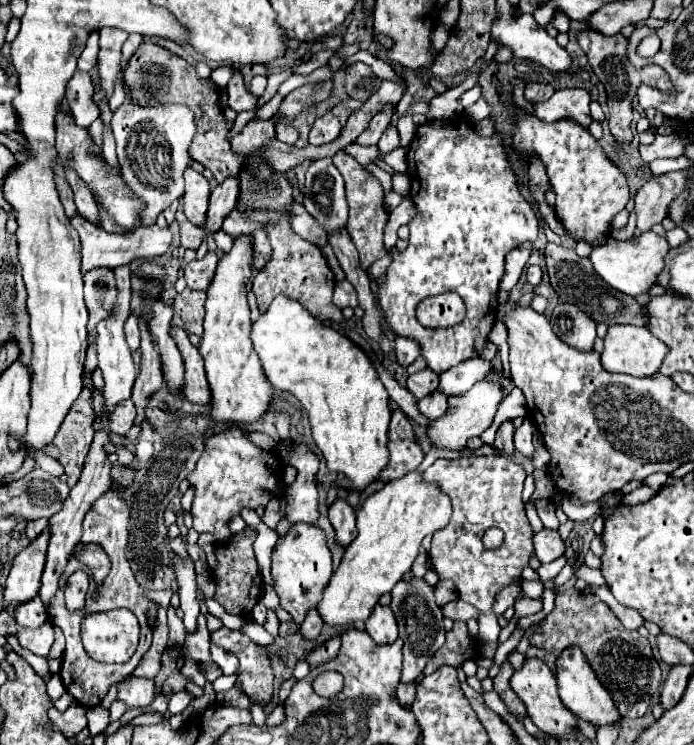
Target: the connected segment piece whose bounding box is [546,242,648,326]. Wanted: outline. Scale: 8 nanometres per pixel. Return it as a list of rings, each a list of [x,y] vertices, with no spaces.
[[[548,242],[546,246],[546,266],[550,284],[556,290],[560,302],[568,302],[578,306],[582,312],[586,312],[592,320],[604,322],[604,324],[636,324],[646,326],[648,320],[642,314],[642,306],[628,294],[620,294],[614,288],[608,288],[600,276],[596,276],[592,264],[588,258],[580,258],[572,248],[564,248],[558,244]]]

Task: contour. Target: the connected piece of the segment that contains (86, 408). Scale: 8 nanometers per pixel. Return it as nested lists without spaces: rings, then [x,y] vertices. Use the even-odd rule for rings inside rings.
[[[92,384],[82,388],[82,394],[66,414],[56,438],[54,446],[60,450],[58,462],[64,466],[68,474],[68,486],[74,486],[82,474],[84,460],[88,456],[92,438],[94,438],[94,420],[96,412],[92,408]]]

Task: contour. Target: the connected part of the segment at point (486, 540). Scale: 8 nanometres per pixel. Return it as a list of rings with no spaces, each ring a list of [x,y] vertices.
[[[490,528],[486,534],[484,534],[484,538],[482,538],[482,544],[486,546],[486,548],[500,548],[502,546],[502,542],[504,542],[504,534],[502,534],[502,530],[500,528]]]

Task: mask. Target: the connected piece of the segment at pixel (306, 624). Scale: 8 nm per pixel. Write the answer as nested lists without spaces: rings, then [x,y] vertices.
[[[312,608],[312,612],[308,612],[306,620],[302,622],[300,626],[300,634],[304,640],[314,640],[320,636],[320,630],[322,630],[322,620],[320,620],[320,614]]]

